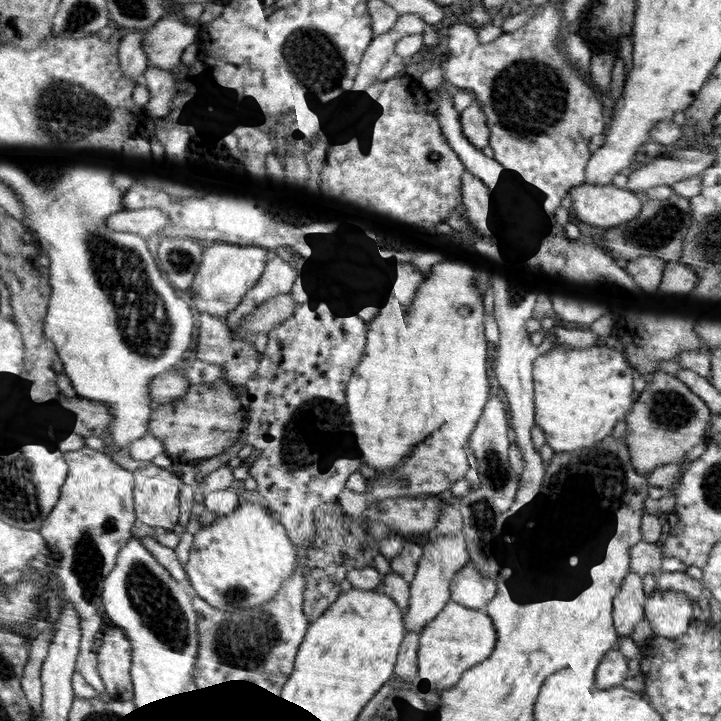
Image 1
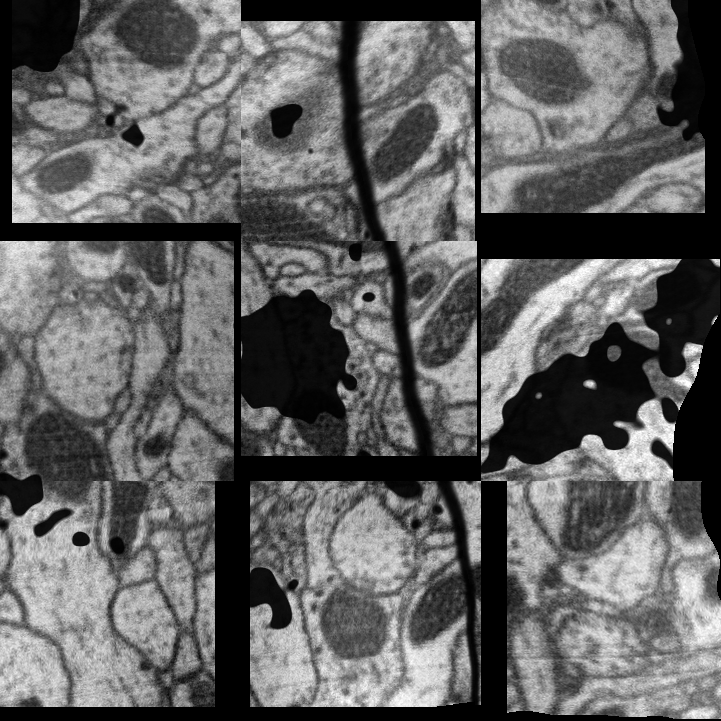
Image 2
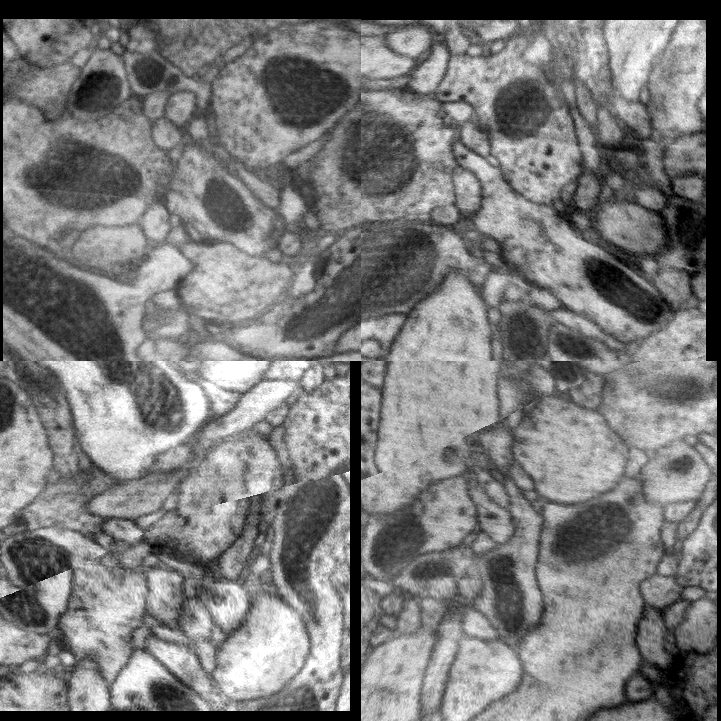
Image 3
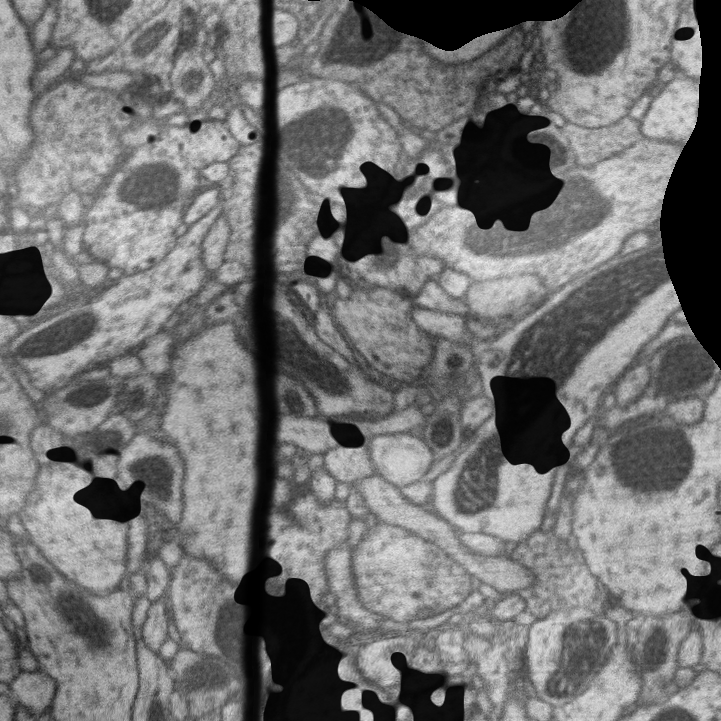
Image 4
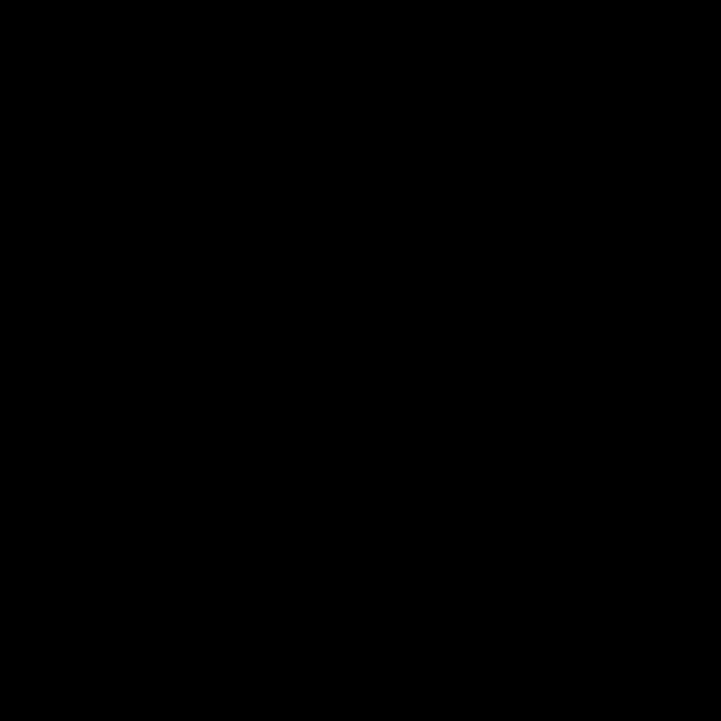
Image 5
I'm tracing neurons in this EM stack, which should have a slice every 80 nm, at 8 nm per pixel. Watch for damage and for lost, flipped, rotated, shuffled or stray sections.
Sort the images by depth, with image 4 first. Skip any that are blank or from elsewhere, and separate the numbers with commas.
4, 3, 2, 1

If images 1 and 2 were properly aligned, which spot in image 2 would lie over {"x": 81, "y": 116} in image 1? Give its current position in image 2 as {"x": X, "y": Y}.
{"x": 529, "y": 69}

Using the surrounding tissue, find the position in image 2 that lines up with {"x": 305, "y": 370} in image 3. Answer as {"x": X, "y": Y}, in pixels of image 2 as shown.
{"x": 354, "y": 312}

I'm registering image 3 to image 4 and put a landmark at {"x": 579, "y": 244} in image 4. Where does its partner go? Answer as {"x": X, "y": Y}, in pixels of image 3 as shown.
{"x": 43, "y": 205}

